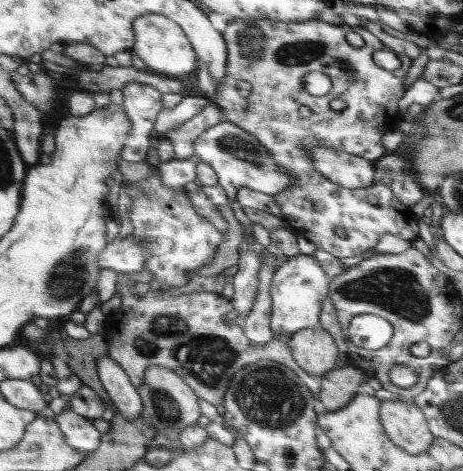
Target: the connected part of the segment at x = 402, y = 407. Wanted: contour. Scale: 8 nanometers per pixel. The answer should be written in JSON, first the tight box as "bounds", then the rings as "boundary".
{"bounds":[380,398,435,455],"boundary":[[[403,398],[380,402],[380,422],[393,445],[411,455],[425,453],[435,439],[424,413]]]}

